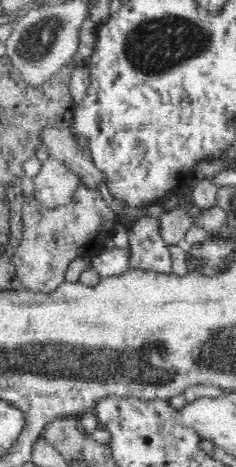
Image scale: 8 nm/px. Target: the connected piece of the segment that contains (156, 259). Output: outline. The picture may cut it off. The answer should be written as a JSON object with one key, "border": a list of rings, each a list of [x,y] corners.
{"border":[[[159,203],[148,205],[147,213],[128,229],[129,269],[152,270],[170,274],[171,253],[161,234],[161,217],[166,207]]]}

